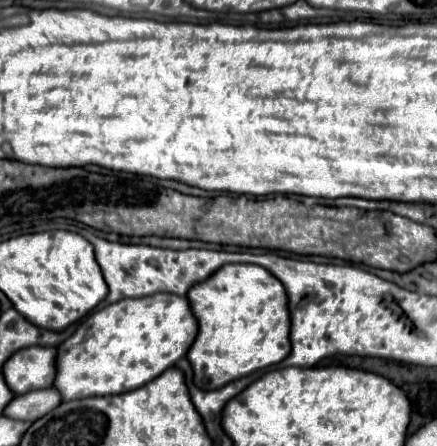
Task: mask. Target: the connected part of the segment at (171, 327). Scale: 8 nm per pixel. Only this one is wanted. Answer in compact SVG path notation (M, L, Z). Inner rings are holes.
M154 293L140 299L122 299L104 309L92 313L84 325L80 325L70 339L58 345L56 357L56 381L54 387L62 393L64 401L96 397L96 395L118 395L146 385L156 379L162 371L172 367L178 359L186 357L190 345L198 333L198 321L190 309L186 297L174 293Z

